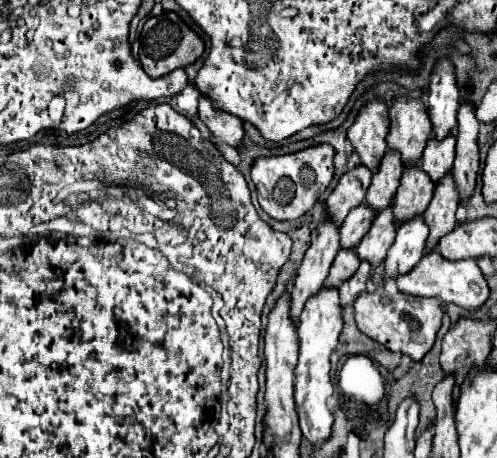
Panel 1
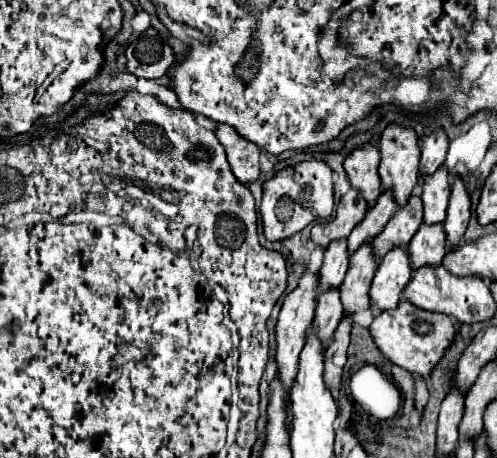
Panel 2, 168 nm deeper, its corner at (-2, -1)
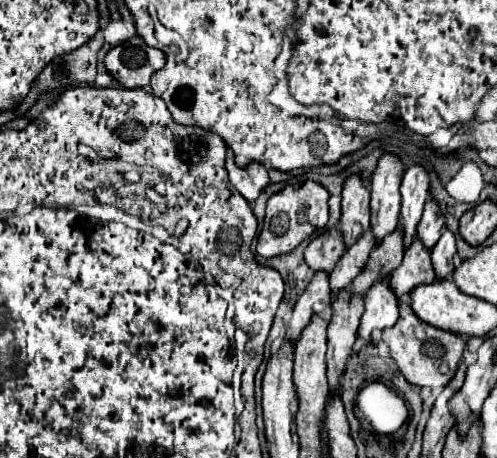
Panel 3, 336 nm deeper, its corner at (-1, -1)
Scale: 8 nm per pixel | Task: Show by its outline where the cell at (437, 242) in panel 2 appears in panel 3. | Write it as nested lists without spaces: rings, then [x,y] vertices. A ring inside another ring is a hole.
[[[413,240],[413,246],[405,252],[401,266],[391,274],[389,286],[397,298],[403,298],[411,294],[413,288],[431,282],[435,282],[431,252],[425,254],[425,250],[421,250],[421,246],[417,246],[417,242]]]

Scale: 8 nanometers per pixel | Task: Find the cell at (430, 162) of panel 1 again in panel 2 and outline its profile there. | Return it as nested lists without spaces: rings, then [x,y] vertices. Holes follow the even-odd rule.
[[[442,164],[434,174],[422,176],[422,180],[424,180],[424,192],[422,192],[424,222],[426,224],[444,222],[448,198],[450,198],[450,172],[448,172],[448,168]]]

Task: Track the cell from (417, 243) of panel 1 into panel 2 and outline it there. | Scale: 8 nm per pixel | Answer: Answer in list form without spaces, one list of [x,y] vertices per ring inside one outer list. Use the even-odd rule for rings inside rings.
[[[394,246],[382,258],[374,274],[372,288],[370,288],[372,302],[378,304],[380,310],[394,308],[410,278],[412,278],[412,264],[410,264],[408,246]]]

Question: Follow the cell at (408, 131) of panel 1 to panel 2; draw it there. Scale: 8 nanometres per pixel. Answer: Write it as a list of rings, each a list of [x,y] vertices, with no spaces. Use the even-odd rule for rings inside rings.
[[[390,124],[380,138],[382,188],[392,188],[396,202],[410,198],[420,176],[420,144],[414,128]]]

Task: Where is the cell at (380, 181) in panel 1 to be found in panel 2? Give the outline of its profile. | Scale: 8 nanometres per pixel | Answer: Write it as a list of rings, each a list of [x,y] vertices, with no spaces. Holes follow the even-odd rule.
[[[390,188],[384,190],[378,196],[378,202],[372,208],[368,208],[364,220],[358,226],[354,226],[352,234],[348,236],[350,254],[354,250],[358,250],[358,246],[362,242],[366,242],[366,238],[374,238],[374,234],[378,234],[378,230],[382,230],[382,226],[386,226],[386,222],[392,218],[396,208],[398,208],[398,204],[394,200],[394,194],[390,192]]]

